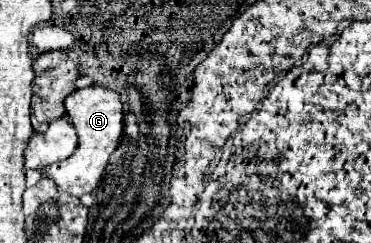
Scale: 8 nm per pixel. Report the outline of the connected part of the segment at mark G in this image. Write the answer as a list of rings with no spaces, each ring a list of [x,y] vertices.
[[[82,88],[74,90],[64,100],[66,114],[76,128],[78,134],[78,146],[74,154],[62,162],[56,162],[52,166],[44,166],[42,178],[48,178],[56,184],[58,190],[64,190],[76,198],[82,194],[88,194],[94,190],[94,186],[100,182],[104,168],[108,164],[108,158],[116,150],[120,136],[122,136],[122,102],[120,96],[106,88]]]

